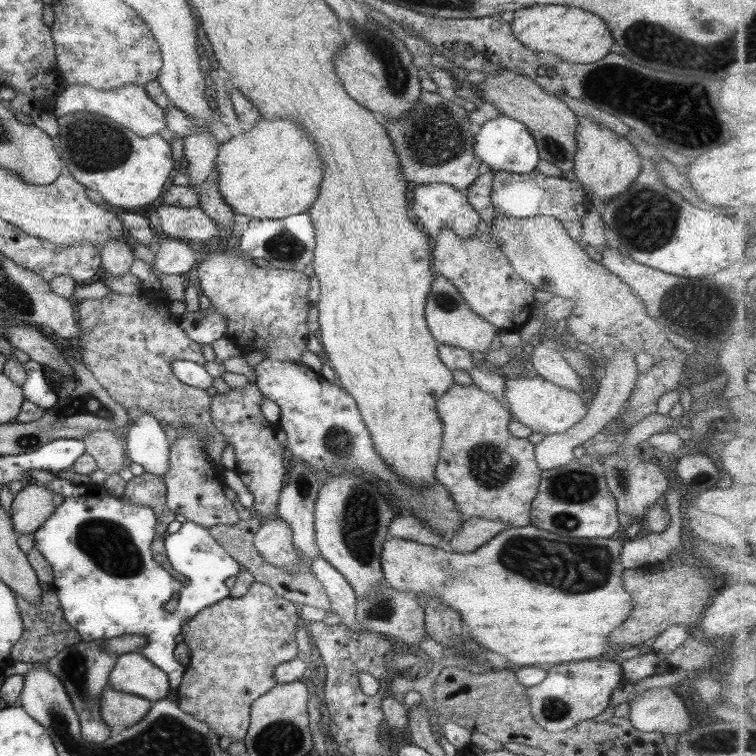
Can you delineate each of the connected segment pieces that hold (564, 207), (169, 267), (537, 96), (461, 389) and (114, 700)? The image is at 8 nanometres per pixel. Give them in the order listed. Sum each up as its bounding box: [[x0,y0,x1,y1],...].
[[490,170,589,242],[152,238,197,276],[474,69,577,172],[434,384,540,527],[99,686,151,730]]

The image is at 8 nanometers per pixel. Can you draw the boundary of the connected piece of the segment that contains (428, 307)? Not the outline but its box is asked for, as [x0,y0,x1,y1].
[424,273,500,354]

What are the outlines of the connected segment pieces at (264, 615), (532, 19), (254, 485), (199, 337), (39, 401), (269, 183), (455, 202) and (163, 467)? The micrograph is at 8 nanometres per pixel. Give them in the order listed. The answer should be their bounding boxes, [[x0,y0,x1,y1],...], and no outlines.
[[176,581,299,742],[509,6,613,64],[210,383,286,520],[178,307,225,345],[21,360,58,410],[214,118,323,220],[409,183,479,238],[122,414,169,474]]

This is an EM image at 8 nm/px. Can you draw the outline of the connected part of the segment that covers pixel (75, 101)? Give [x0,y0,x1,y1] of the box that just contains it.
[51,84,165,138]

